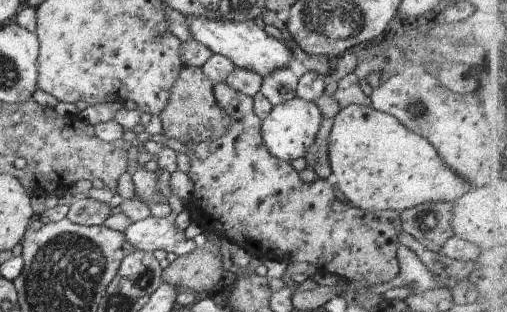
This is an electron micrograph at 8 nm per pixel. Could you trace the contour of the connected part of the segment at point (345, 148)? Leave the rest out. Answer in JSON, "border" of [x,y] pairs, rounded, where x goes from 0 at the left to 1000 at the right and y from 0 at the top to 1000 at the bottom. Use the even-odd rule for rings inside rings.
{"border":[[[688,337],[673,349],[657,385],[647,439],[647,510],[653,577],[663,599],[704,667],[728,679],[761,673],[791,683],[799,670],[860,644],[907,638],[931,599],[911,567],[899,567],[892,542],[876,522],[876,506],[860,490],[860,474],[830,429],[797,407],[781,375],[730,340]]]}

